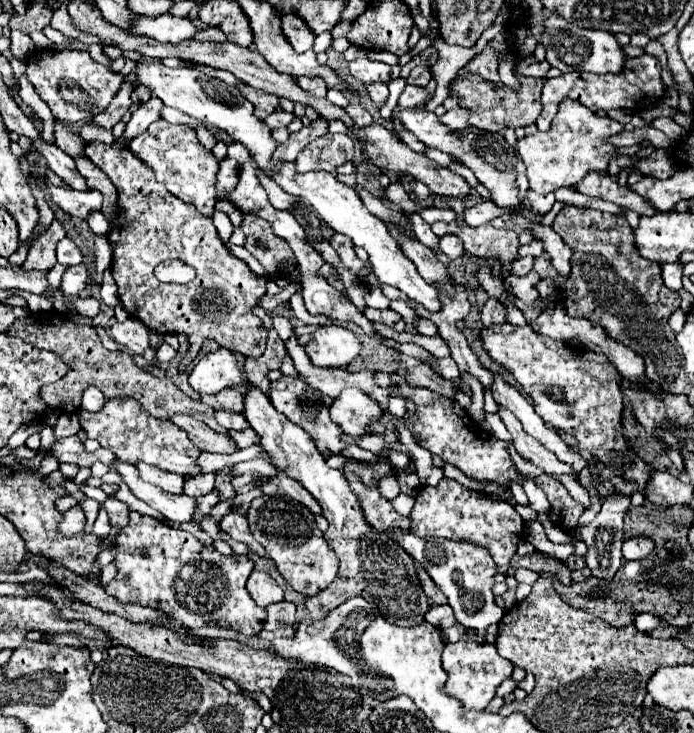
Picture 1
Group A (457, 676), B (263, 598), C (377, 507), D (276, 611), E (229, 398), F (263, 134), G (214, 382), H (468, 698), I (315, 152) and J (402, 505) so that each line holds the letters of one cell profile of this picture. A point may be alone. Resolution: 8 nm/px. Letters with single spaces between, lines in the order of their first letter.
A H
B
C
D
E
F
G
I
J

